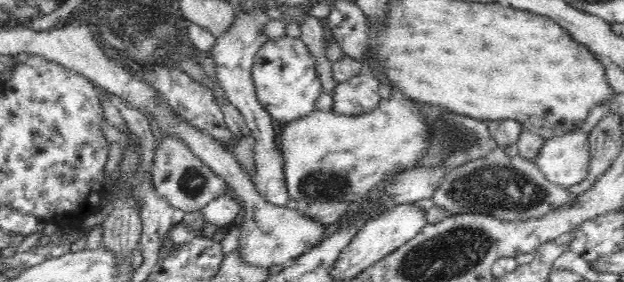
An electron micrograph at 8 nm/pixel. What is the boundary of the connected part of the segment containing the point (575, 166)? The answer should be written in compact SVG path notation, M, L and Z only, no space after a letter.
M578 130L543 142L533 165L553 185L569 188L588 178L588 135Z

